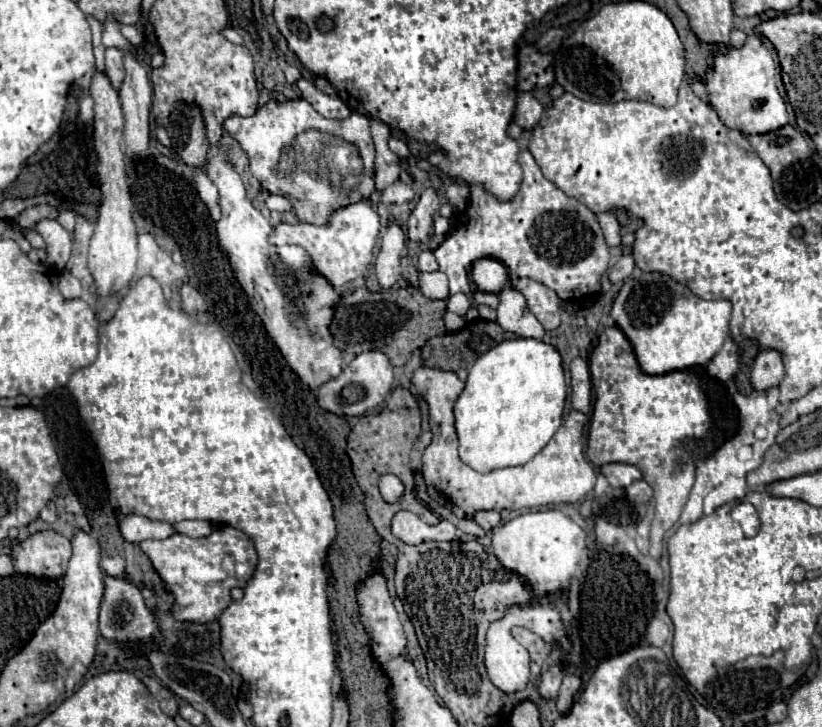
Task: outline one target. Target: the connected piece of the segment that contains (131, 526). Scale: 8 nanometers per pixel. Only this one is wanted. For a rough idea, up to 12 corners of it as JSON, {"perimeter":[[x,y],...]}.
{"perimeter":[[140,515],[124,517],[120,531],[126,541],[166,539],[174,525]]}

